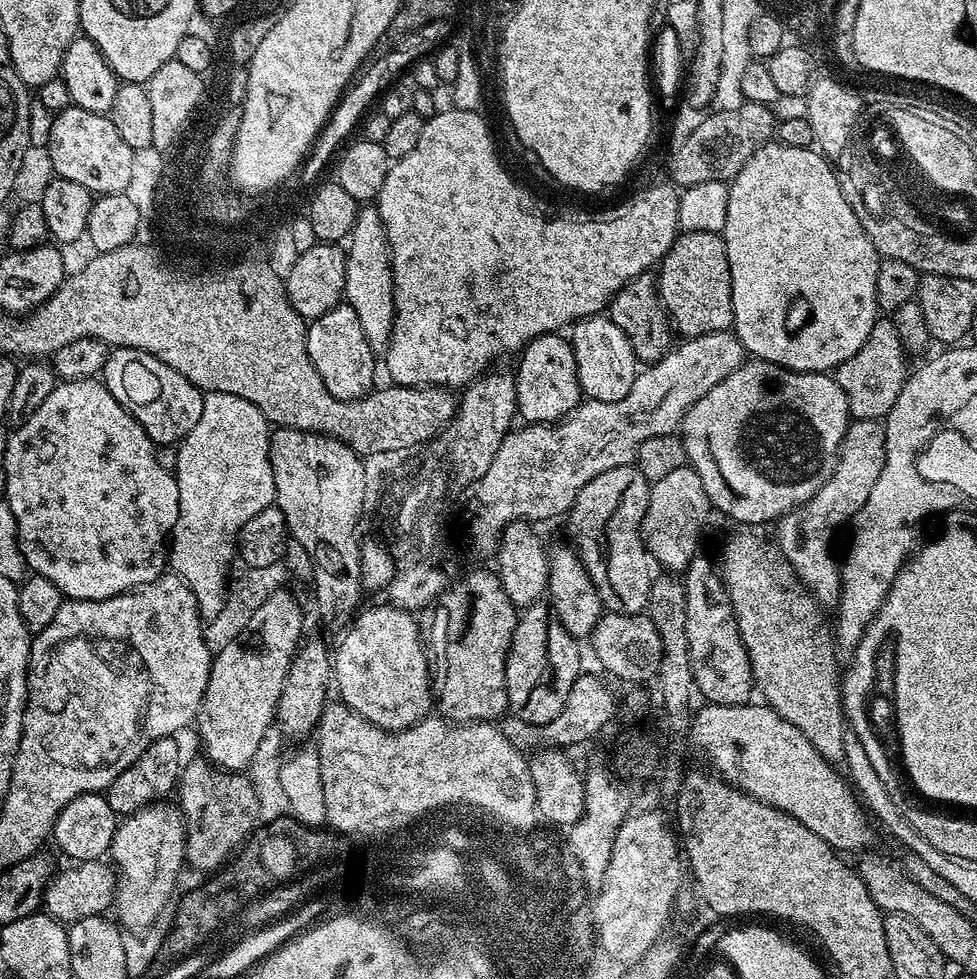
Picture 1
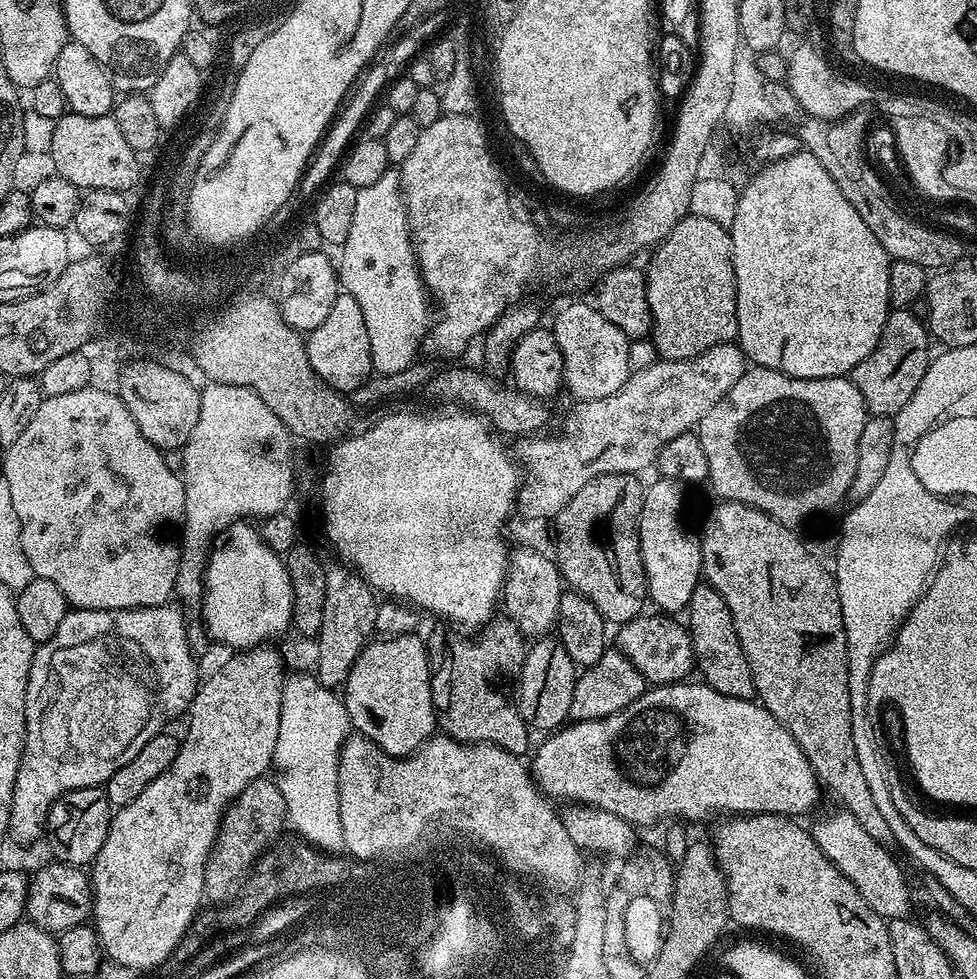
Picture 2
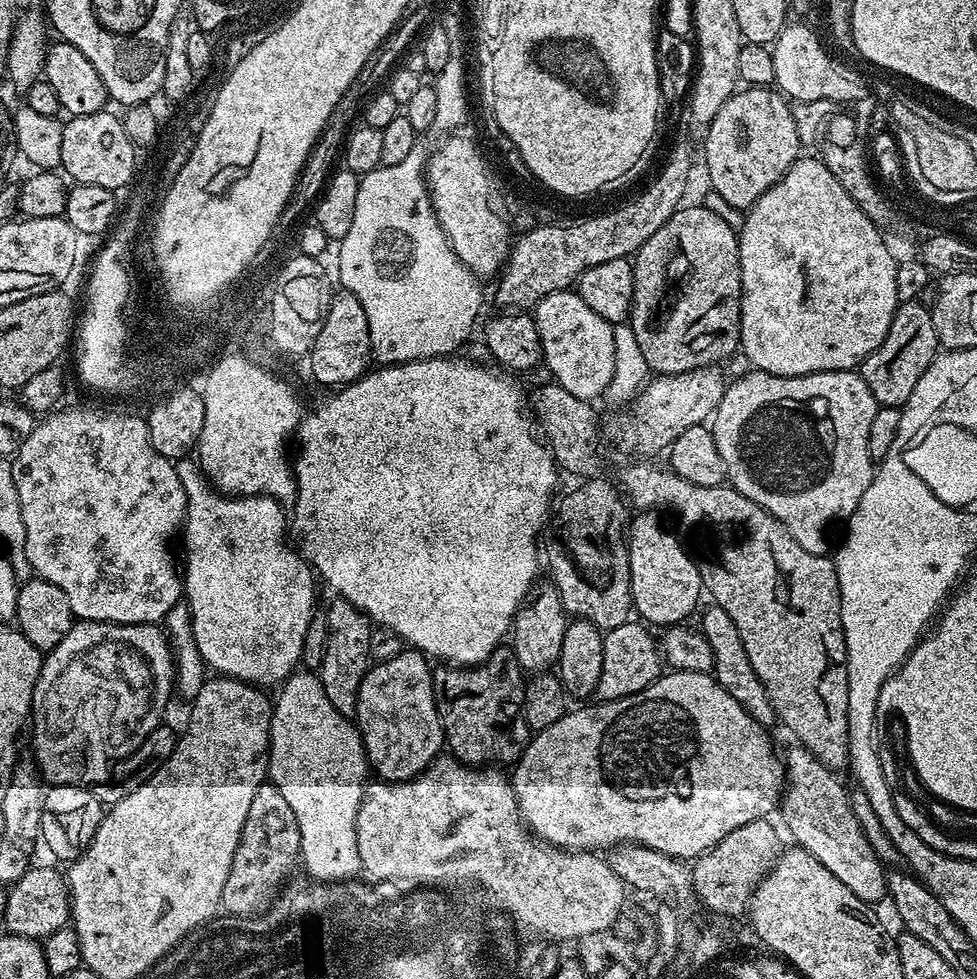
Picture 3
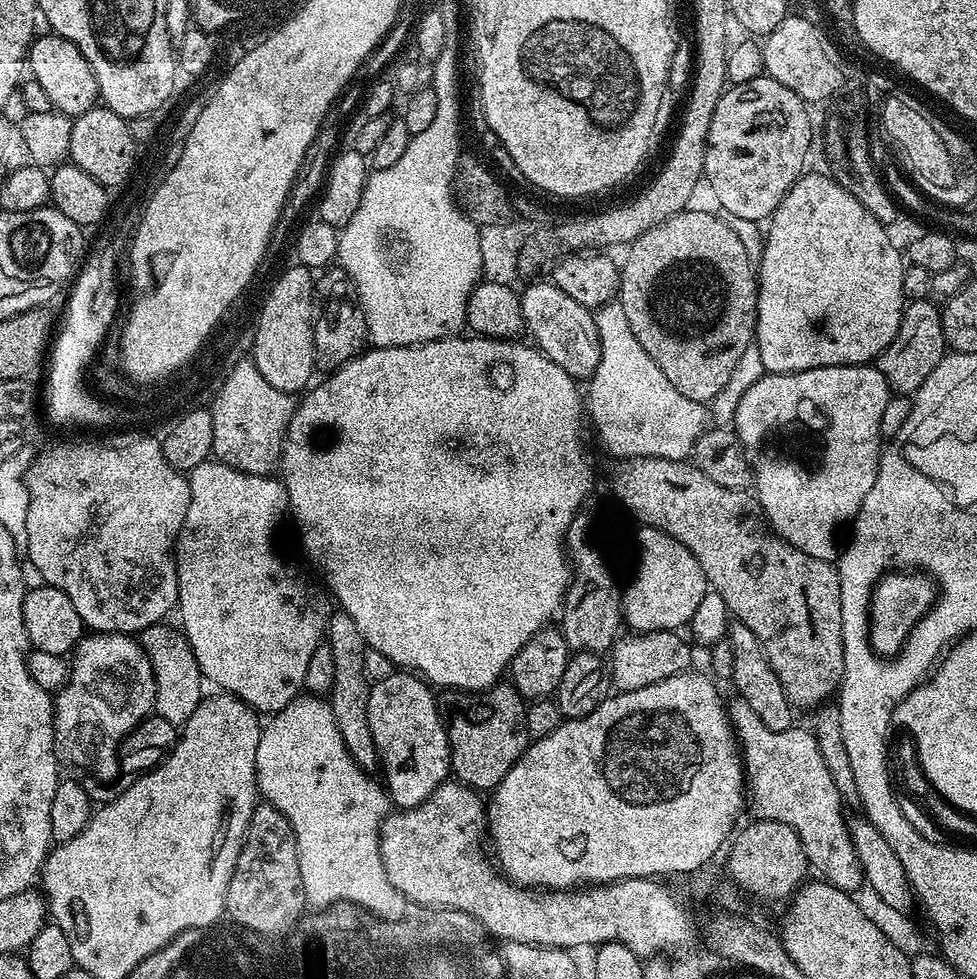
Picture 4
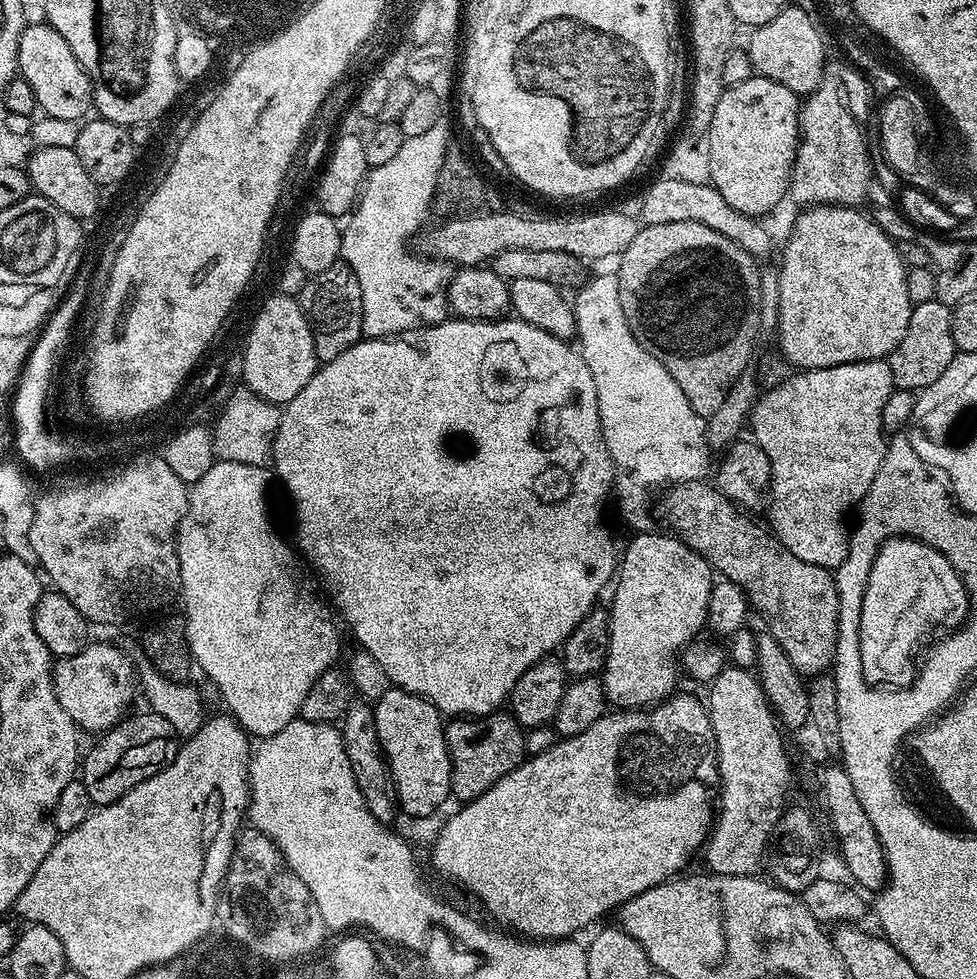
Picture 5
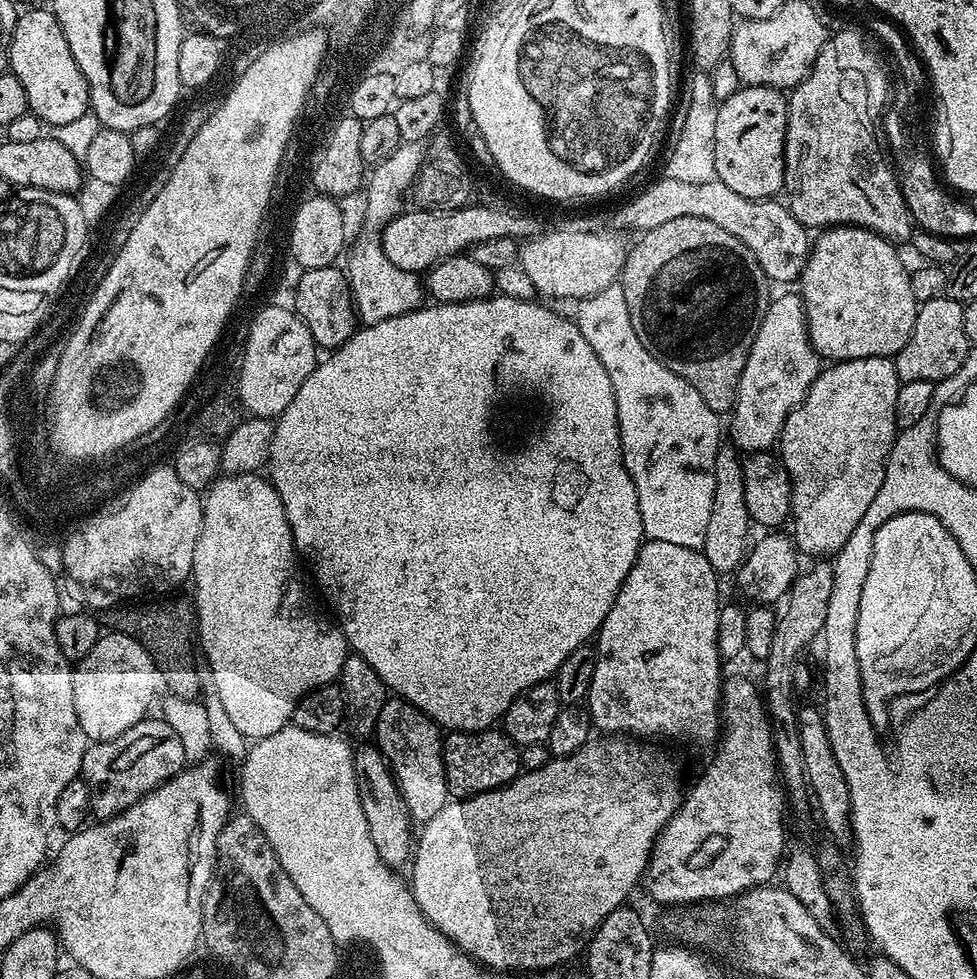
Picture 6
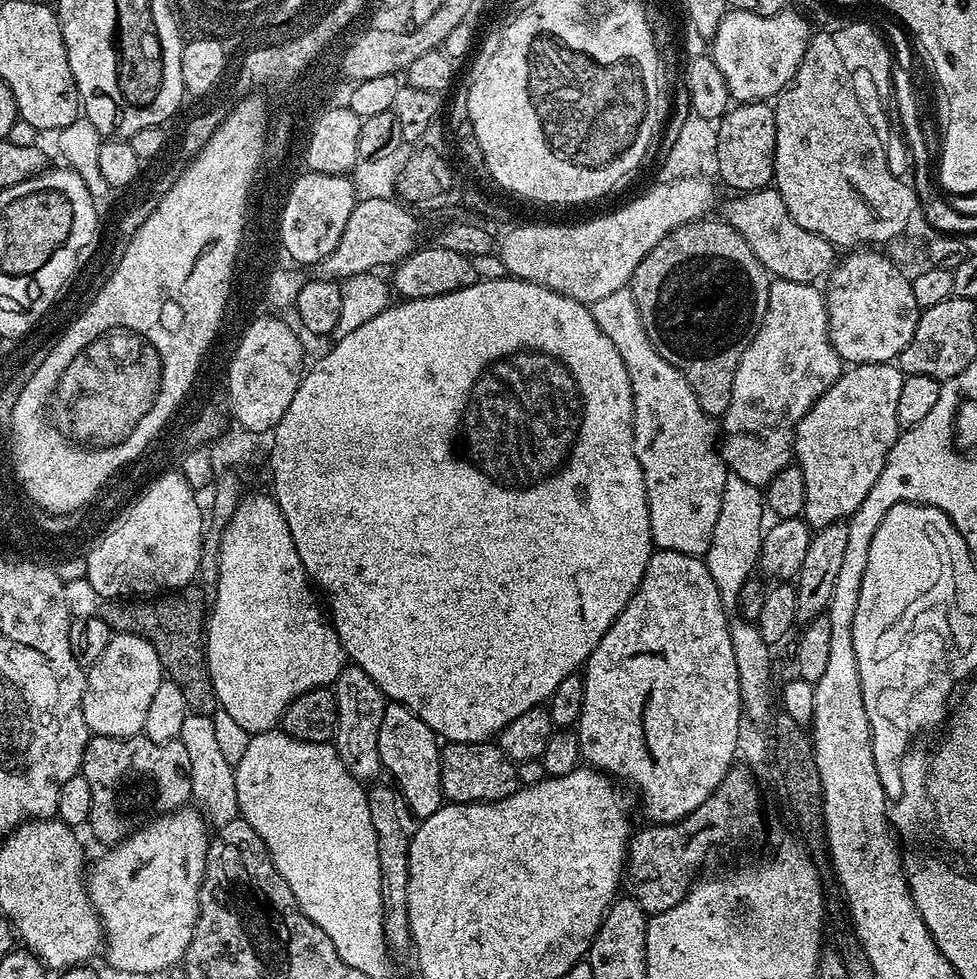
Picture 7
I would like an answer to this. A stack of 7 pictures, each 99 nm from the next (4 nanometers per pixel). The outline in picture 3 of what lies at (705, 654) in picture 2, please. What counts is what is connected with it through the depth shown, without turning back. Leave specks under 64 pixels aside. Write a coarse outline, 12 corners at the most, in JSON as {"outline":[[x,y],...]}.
{"outline":[[709,603],[698,628],[711,675],[765,726],[777,723],[738,626]]}

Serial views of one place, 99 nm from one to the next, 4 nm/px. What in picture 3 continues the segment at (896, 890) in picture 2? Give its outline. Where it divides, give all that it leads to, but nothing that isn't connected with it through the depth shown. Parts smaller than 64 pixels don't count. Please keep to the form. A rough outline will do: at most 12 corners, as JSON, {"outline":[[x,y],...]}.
{"outline":[[805,748],[786,756],[784,824],[876,906],[888,878],[849,789]]}

